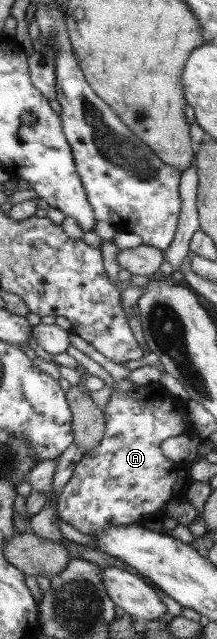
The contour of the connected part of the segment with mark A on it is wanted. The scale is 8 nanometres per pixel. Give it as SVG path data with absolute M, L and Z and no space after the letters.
M71 330L67 331L69 343L75 349L80 350L85 356L91 358L107 371L111 376L114 384L114 389L108 394L105 407L102 408L104 416L104 430L100 440L97 442L95 448L89 448L87 452L81 456L81 460L77 462L71 478L61 492L55 496L55 510L57 516L65 524L70 524L75 530L81 534L88 534L94 538L95 533L107 529L107 527L119 525L135 525L139 520L145 518L158 518L162 520L165 510L163 505L167 502L184 499L182 494L173 491L173 485L177 479L177 473L181 468L187 468L188 463L177 463L167 460L161 452L161 444L163 440L179 435L191 434L191 427L187 412L185 412L184 403L177 400L176 397L171 395L158 381L148 384L135 384L127 380L129 371L122 364L107 360L100 352L93 349L86 341L83 341L80 336L77 336Z

